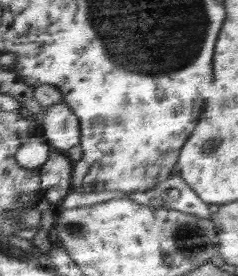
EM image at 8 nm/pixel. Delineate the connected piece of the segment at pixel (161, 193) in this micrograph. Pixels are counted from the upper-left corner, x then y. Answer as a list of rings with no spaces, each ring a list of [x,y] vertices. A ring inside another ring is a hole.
[[[179,174],[170,176],[165,182],[162,182],[158,187],[152,188],[150,191],[135,191],[131,194],[131,198],[145,206],[172,208],[187,212],[187,214],[197,214],[197,216],[205,219],[211,219],[213,210],[215,210],[203,198],[199,198],[199,194]]]

